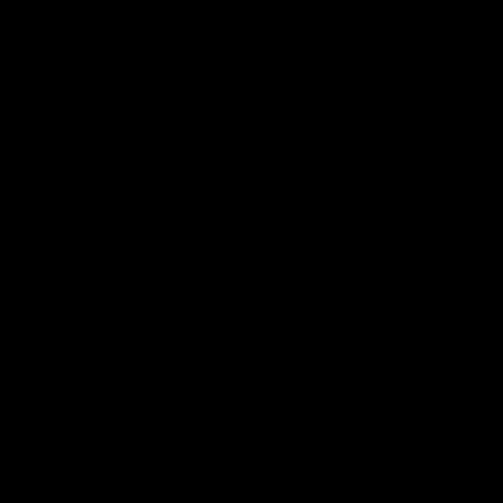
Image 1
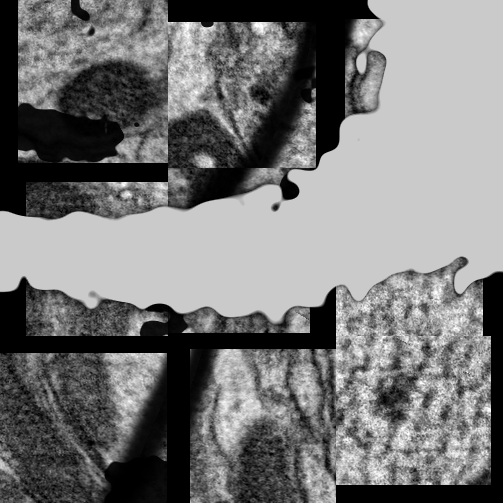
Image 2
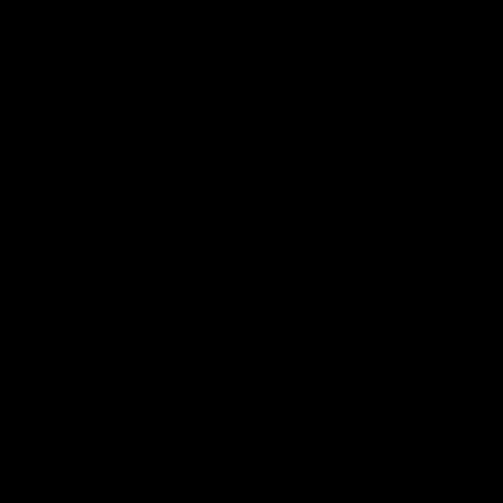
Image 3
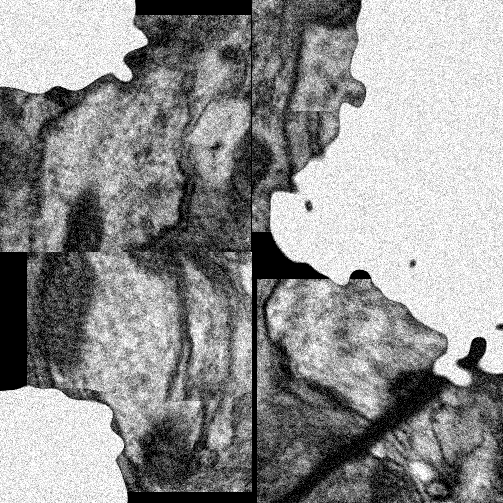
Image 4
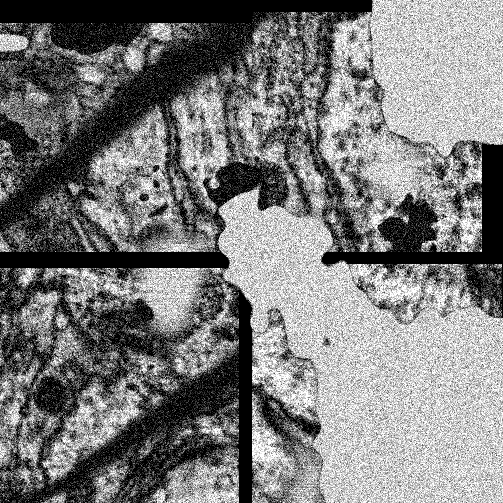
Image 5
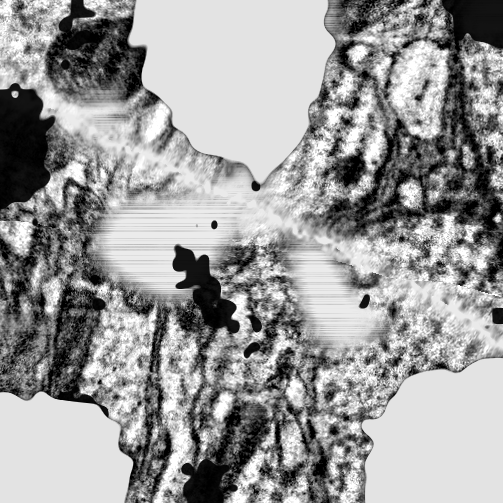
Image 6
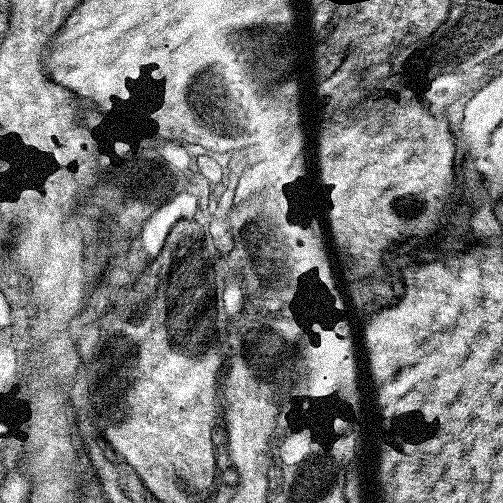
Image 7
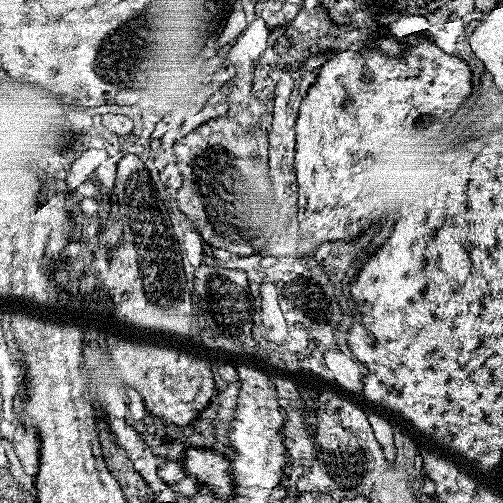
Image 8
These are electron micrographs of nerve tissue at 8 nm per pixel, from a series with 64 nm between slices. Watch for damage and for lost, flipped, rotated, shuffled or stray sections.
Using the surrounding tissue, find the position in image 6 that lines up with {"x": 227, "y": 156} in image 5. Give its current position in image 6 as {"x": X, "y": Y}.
{"x": 196, "y": 378}

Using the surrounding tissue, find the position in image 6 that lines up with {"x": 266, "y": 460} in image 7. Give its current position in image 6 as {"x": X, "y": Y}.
{"x": 196, "y": 422}

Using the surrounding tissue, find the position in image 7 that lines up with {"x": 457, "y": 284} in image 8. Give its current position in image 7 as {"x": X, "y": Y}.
{"x": 449, "y": 366}

